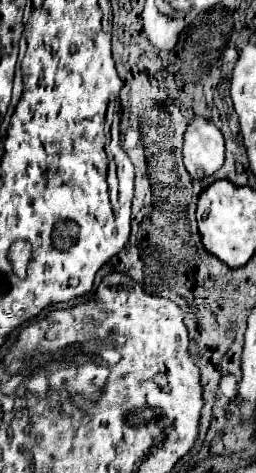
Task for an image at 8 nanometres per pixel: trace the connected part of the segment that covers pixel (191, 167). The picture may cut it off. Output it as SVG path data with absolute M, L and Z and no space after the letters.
M194 118L184 132L184 166L192 178L212 176L224 164L222 132L206 118Z

